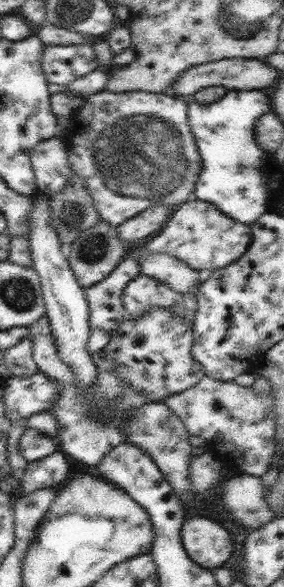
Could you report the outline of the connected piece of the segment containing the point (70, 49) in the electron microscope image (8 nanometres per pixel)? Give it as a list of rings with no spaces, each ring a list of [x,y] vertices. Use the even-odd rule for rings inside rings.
[[[91,44],[44,46],[42,68],[48,83],[66,88],[99,67],[102,65]]]

